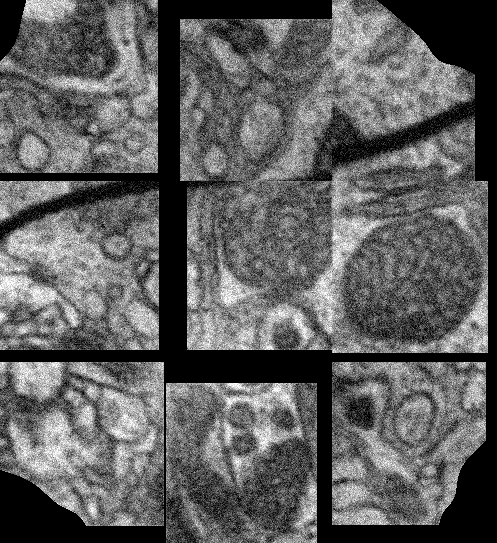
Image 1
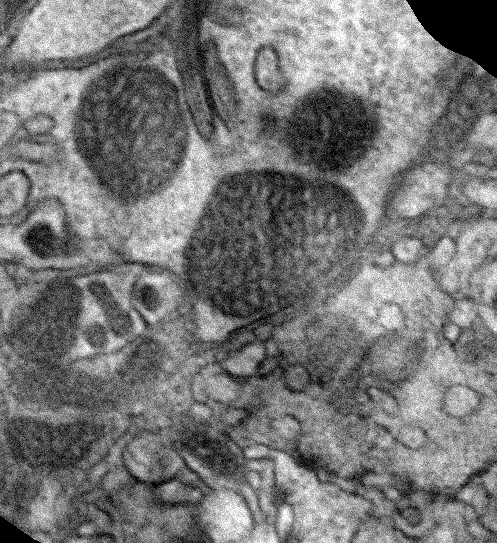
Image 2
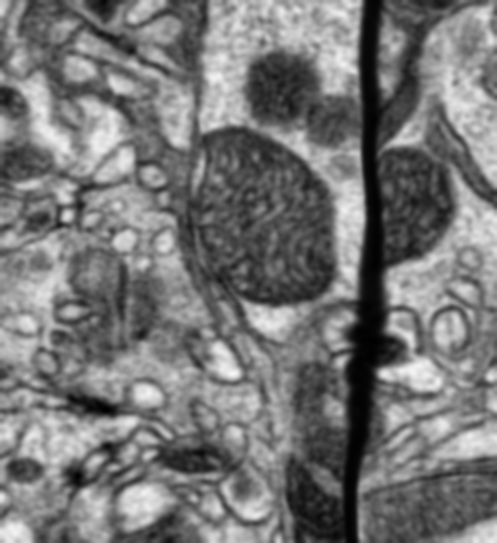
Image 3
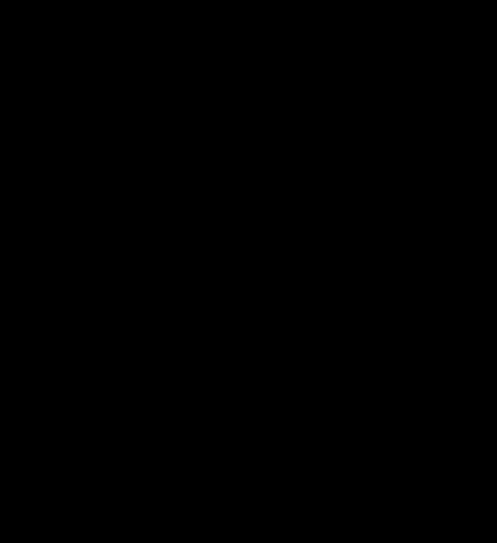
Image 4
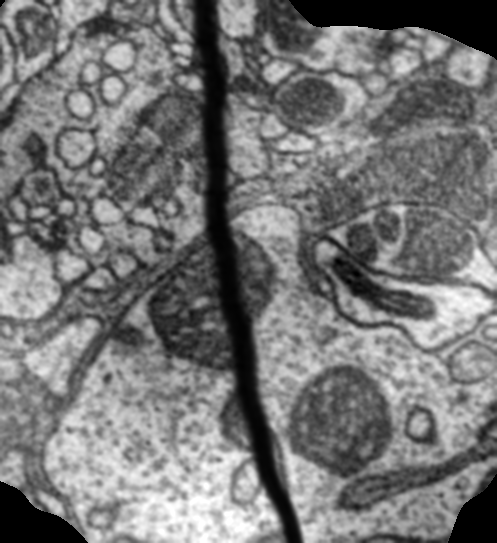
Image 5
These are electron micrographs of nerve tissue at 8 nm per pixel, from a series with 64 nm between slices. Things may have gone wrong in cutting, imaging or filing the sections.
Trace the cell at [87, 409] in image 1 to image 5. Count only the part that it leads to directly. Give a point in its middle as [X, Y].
[274, 72]

